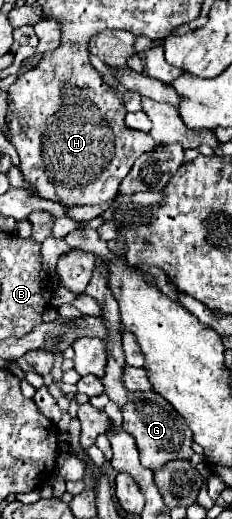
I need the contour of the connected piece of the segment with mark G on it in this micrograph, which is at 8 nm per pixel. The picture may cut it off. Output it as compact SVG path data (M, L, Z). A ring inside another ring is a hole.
M130 391L126 405L120 409L124 427L130 431L130 435L136 439L140 461L148 469L158 469L170 459L176 459L176 455L192 455L192 431L182 419L182 415L156 391Z

